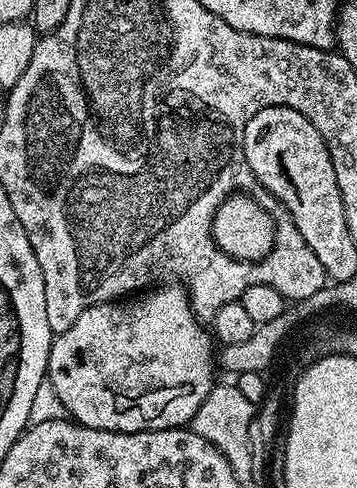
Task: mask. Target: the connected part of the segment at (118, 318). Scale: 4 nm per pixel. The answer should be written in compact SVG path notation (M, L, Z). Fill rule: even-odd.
M159 285L154 289L147 289L142 293L136 294L130 301L98 303L89 309L85 309L85 313L81 313L81 317L77 317L77 321L73 321L73 325L69 325L69 329L65 329L65 333L52 338L51 352L47 362L47 374L45 376L46 382L49 384L49 387L51 383L52 393L59 398L60 405L68 411L64 412L74 422L86 427L101 429L102 431L164 431L170 427L182 427L190 424L191 419L197 413L197 409L201 409L201 401L205 401L205 397L209 397L212 386L216 382L217 351L216 348L211 348L213 339L209 334L208 328L206 331L202 326L206 327L197 318L195 312L191 310L188 292L179 285Z

